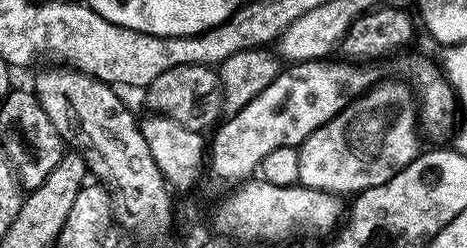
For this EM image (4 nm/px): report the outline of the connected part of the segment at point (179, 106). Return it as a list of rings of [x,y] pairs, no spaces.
[[[174,65],[174,69],[166,69],[150,81],[146,88],[149,112],[157,115],[169,115],[178,125],[186,125],[190,129],[204,133],[215,128],[221,122],[224,110],[224,90],[220,80],[220,72],[215,66],[206,65]]]

